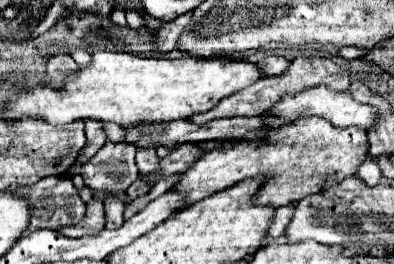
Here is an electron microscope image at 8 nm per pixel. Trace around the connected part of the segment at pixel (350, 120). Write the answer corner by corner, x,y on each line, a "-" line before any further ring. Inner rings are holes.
315,86
315,88
311,88
311,90
305,90
305,92
295,94
295,96
285,96
285,98
281,98
281,100
271,108
269,114
279,116
279,118
285,120
285,122
291,122
291,120
301,118
301,116
321,116
321,118
329,120
333,126
337,126
337,128
359,126
359,128
363,128
363,130
369,130
371,124
373,124
375,118
377,118
377,110
375,110
373,106
369,106
369,104
359,104
359,102
353,100
353,96
351,96
349,92
339,94
339,92
329,90
327,86

